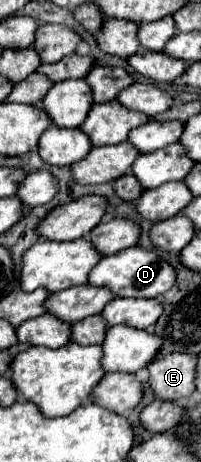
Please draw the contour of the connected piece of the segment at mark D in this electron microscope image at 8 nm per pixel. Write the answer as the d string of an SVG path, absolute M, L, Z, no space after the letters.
M135 245L115 255L103 257L103 261L91 271L89 283L109 287L117 297L159 297L175 285L175 277L175 267L169 261L161 259L157 253L149 249Z

